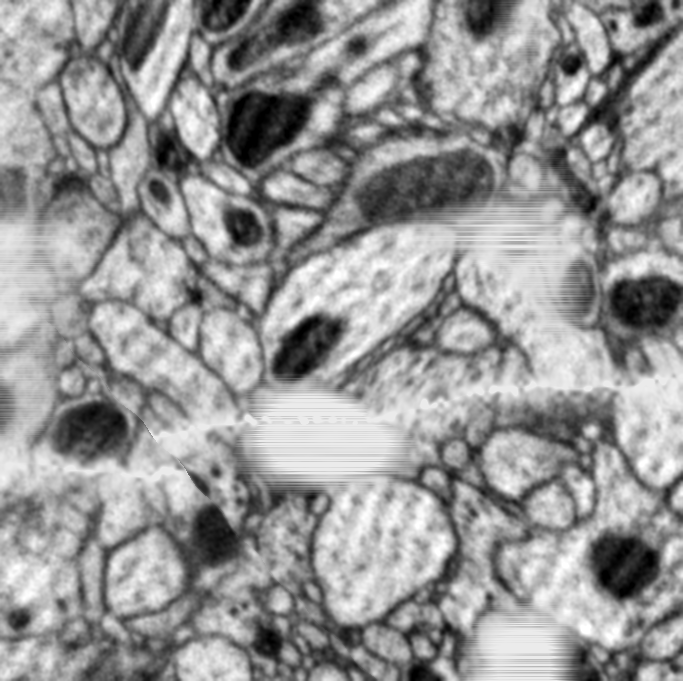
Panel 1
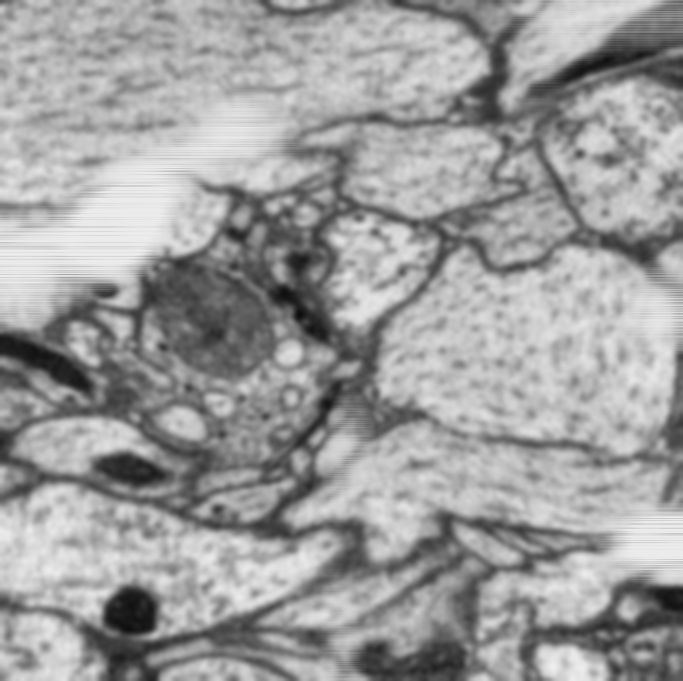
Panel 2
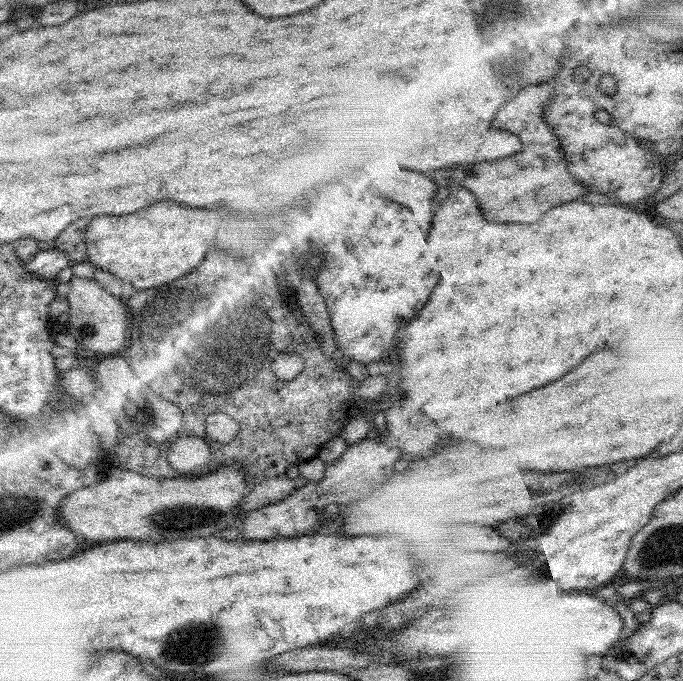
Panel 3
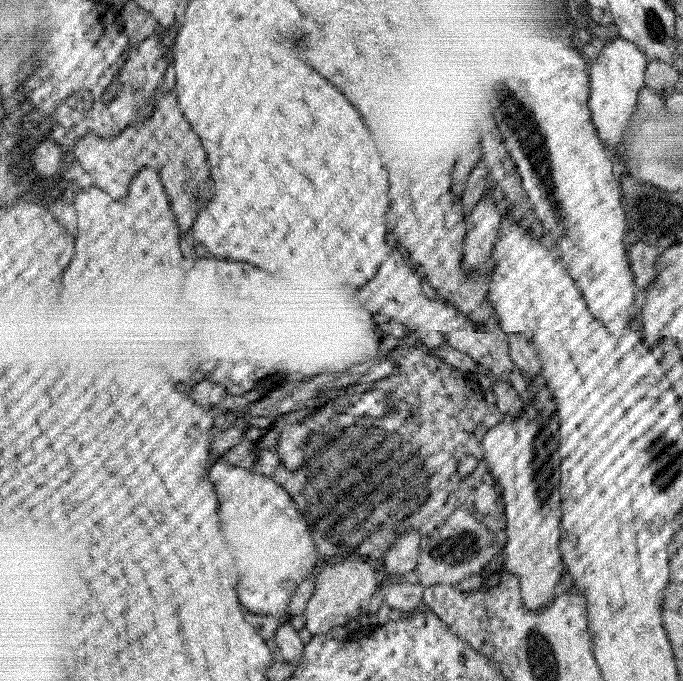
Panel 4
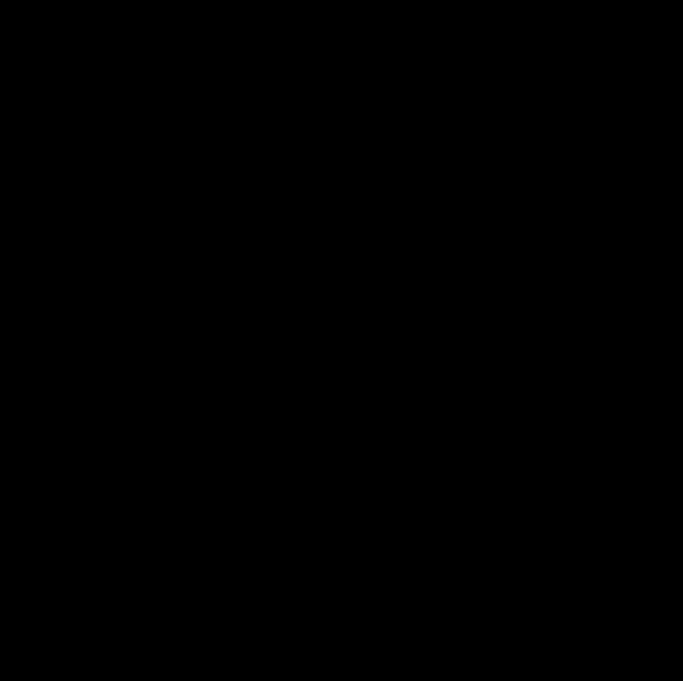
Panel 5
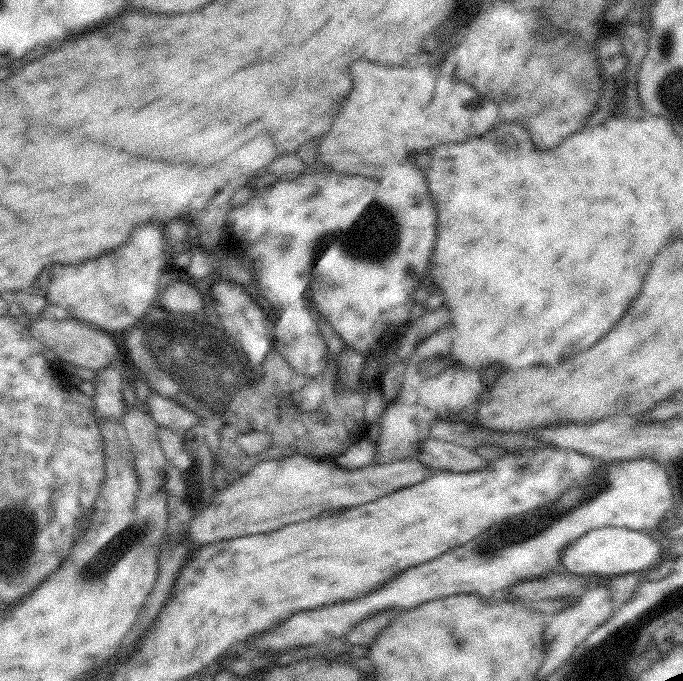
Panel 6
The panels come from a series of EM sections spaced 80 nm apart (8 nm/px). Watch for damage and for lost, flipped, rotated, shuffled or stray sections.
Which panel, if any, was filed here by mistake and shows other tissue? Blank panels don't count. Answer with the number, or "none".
1

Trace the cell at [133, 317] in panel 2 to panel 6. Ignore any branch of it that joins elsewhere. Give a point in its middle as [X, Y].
[166, 413]

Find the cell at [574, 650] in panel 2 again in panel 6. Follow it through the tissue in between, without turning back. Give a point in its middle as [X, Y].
[610, 550]

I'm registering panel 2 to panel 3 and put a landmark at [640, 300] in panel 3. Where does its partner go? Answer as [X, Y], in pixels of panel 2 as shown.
[632, 400]

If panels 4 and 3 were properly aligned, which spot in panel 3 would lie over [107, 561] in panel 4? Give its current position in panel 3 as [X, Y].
[141, 96]

